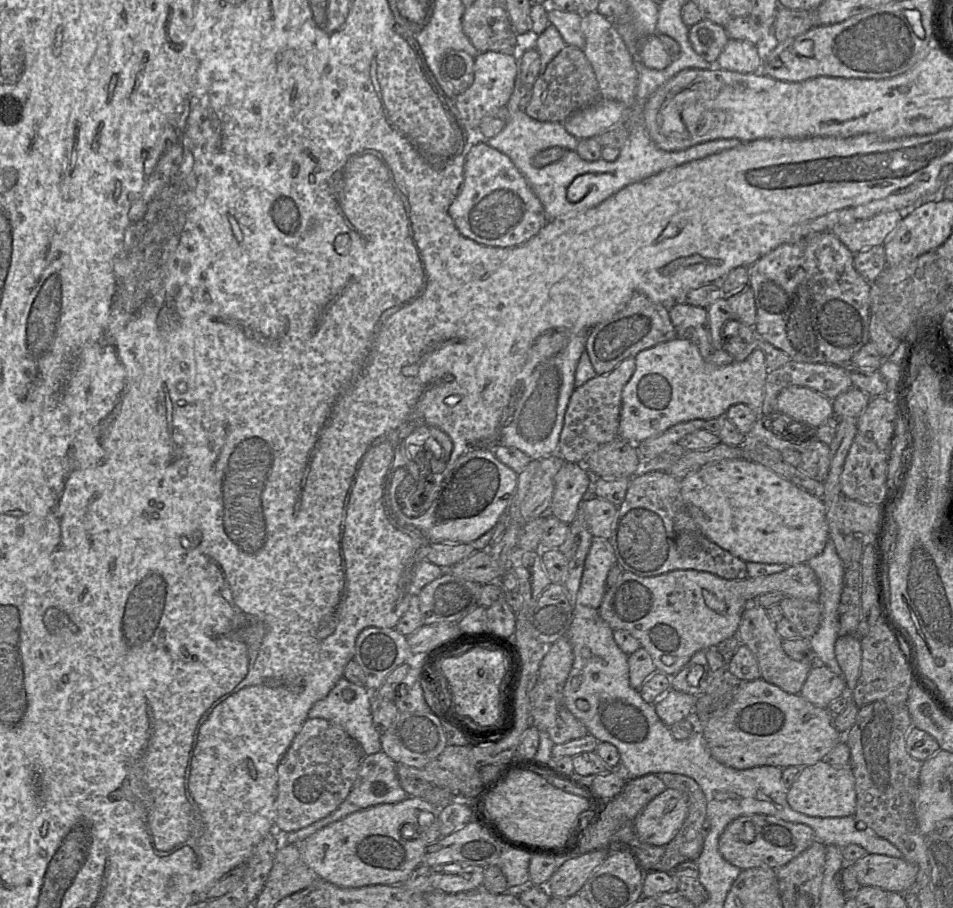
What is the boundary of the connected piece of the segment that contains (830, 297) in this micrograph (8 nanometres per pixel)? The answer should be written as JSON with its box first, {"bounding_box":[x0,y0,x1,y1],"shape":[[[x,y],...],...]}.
{"bounding_box":[749,232,871,365],"shape":[[[832,232],[812,233],[797,242],[780,245],[749,266],[749,286],[753,290],[756,304],[755,332],[774,347],[788,354],[791,360],[804,363],[844,365],[870,341],[870,291],[871,283],[864,279],[854,268],[854,253],[851,252]]]}

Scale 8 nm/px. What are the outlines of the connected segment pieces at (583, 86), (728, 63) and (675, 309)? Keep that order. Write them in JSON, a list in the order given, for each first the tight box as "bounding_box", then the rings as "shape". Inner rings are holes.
[{"bounding_box":[525,45,601,122],"shape":[[[566,45],[546,66],[533,84],[532,98],[525,113],[539,121],[564,122],[572,114],[600,101],[601,93],[595,72],[583,49]]]},{"bounding_box":[716,39,762,73],"shape":[[[729,39],[721,51],[716,66],[740,73],[761,73],[762,51],[745,40]]]},{"bounding_box":[669,301,735,366],"shape":[[[682,301],[671,303],[669,307],[669,316],[676,335],[694,343],[705,361],[717,366],[726,366],[735,361],[727,351],[713,348],[706,308]]]}]

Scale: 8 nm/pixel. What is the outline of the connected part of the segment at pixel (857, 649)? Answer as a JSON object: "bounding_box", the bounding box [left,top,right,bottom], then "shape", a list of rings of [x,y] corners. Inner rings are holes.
{"bounding_box":[835,634,861,693],"shape":[[[855,634],[840,636],[835,643],[835,656],[843,672],[847,693],[851,693],[857,684],[861,669],[861,637]]]}

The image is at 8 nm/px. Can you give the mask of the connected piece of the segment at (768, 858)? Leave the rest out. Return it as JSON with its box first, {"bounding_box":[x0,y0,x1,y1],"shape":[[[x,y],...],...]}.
{"bounding_box":[718,814,814,870],"shape":[[[757,814],[731,821],[720,835],[718,849],[727,862],[741,870],[761,866],[777,869],[802,853],[814,841],[813,830],[805,824]]]}

